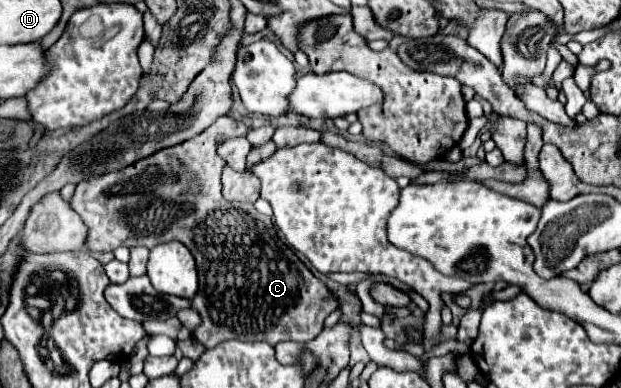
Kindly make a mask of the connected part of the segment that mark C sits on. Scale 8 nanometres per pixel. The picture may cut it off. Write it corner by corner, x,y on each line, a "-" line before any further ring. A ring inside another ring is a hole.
220,117
210,129
202,131
200,135
192,137
190,141
184,141
180,145
174,145
170,149
160,149
158,153
150,155
150,157
144,157
142,161
136,161
134,165
130,167
124,167
120,171
114,171
114,173
106,173
102,177
94,177
90,181
82,181
78,187
76,187
76,193
72,197
72,209
82,217
82,221
88,225
88,241
86,241
86,249
88,251
114,251
116,247
124,245
124,247
136,247
136,245
142,245
142,247
156,247
160,243
168,243
168,241
180,241
184,243
190,253
194,255
196,259
196,267
198,267
198,277
200,277
200,289
196,293
196,297
192,299
192,307
200,313
202,317
202,323
200,327
194,331
194,337
206,347
206,349
212,349
216,347
218,343
222,341
228,341
228,339
238,339
238,341
266,341
270,345
276,345
280,341
312,341
320,335
320,331
324,329
324,319
336,309
336,295
320,281
316,279
310,269
296,257
296,253
280,239
274,223
270,217
258,213
254,209
254,205
250,203
240,203
240,201
226,201
222,197
222,183
220,183
220,175
222,175
222,169
226,165
226,161
216,153
218,149
218,137
224,137
224,139
232,139
232,137
246,137
250,131
248,125
244,125
242,121
236,121
232,117

